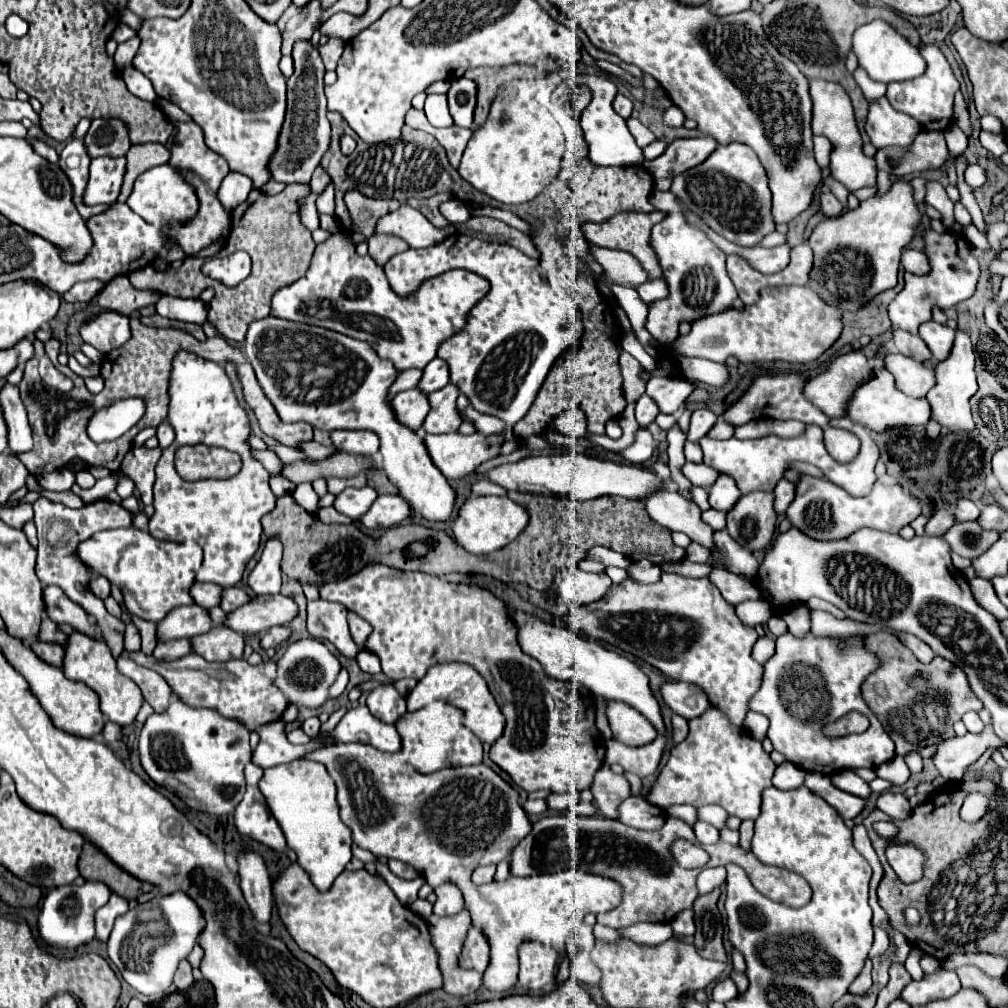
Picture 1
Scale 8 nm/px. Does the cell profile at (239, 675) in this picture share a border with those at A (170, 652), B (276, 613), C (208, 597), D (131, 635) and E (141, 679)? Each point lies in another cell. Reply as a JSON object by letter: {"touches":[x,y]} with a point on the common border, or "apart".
{"A":{"touches":[171,659]},"B":"apart","C":"apart","D":{"touches":[132,650]},"E":{"touches":[150,669]}}

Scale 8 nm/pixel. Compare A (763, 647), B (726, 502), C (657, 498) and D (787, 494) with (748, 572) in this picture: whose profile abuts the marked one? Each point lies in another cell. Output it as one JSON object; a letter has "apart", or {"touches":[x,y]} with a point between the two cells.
{"A":"apart","B":"apart","C":{"touches":[713,540]},"D":"apart"}

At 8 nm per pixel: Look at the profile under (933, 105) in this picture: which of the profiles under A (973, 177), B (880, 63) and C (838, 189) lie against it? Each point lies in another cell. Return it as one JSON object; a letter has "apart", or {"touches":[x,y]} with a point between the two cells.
{"A":"apart","B":{"touches":[919,75]},"C":"apart"}

